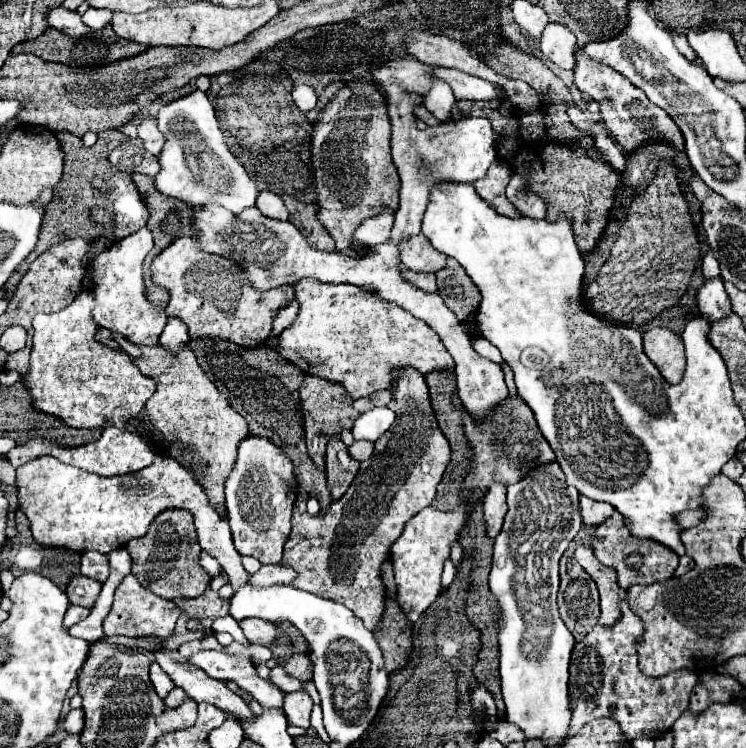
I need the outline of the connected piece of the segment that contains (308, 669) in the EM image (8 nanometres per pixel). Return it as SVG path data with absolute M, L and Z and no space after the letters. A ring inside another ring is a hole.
M292 656L292 658L288 658L286 662L280 662L280 666L284 666L284 670L290 674L290 676L294 676L294 678L298 678L298 680L302 680L302 682L308 682L308 680L312 680L312 662L310 662L310 658L308 656Z

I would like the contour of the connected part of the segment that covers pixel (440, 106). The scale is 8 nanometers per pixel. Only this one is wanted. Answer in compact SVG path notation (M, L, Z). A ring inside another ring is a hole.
M434 82L432 90L428 92L424 106L438 118L438 120L450 120L452 118L452 106L454 106L454 94L446 82Z

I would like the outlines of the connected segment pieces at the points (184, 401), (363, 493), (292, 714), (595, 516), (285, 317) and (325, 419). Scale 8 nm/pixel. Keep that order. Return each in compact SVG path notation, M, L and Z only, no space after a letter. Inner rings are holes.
M140 346L142 358L134 360L136 366L152 378L158 388L154 396L146 404L144 424L154 428L154 436L160 438L158 452L166 452L172 458L178 458L178 450L182 446L190 446L196 450L198 458L206 462L206 478L204 488L210 506L224 506L224 478L230 474L236 462L238 442L248 436L246 420L226 402L226 398L218 392L214 382L208 380L200 364L196 362L194 352L184 350L182 354L170 354L164 346Z
M404 368L392 380L390 390L392 390L392 400L400 400L394 402L394 412L396 412L394 426L390 426L390 430L376 440L374 454L360 464L358 476L350 486L350 490L346 490L346 494L338 502L332 502L326 508L326 512L310 516L306 510L306 500L304 498L296 500L294 516L292 516L292 532L284 544L284 558L280 562L282 566L294 568L298 574L290 582L290 586L296 586L300 590L348 606L372 632L380 626L380 618L384 614L384 584L380 576L380 566L388 558L390 546L394 538L402 534L406 522L412 516L416 516L422 508L432 504L436 496L436 486L442 480L442 474L450 462L450 446L434 418L426 376L420 374L416 368ZM388 458L392 458L396 466L388 466Z
M306 690L290 692L284 696L284 712L288 716L288 722L294 726L300 726L304 730L310 728L310 712L312 712L312 698L308 696Z
M580 496L580 512L582 512L582 522L586 526L598 526L614 514L614 506L610 506L608 502L598 502L598 500Z
M292 300L288 306L280 308L280 310L278 310L278 314L274 316L270 338L280 336L280 332L282 332L284 328L288 328L288 326L290 326L290 324L296 320L296 316L298 316L298 302L296 302L296 300Z
M306 376L304 384L300 388L300 398L302 398L302 412L304 412L304 430L306 430L306 444L308 444L308 454L312 462L324 472L324 454L326 454L326 444L330 438L340 436L342 428L352 430L354 420L358 418L358 412L352 406L350 394L346 394L344 386L338 386L336 382L324 382L318 376Z

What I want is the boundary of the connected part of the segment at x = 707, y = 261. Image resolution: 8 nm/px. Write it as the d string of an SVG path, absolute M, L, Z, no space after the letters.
M708 252L702 260L702 272L706 278L720 278L720 266L718 266L718 260Z

